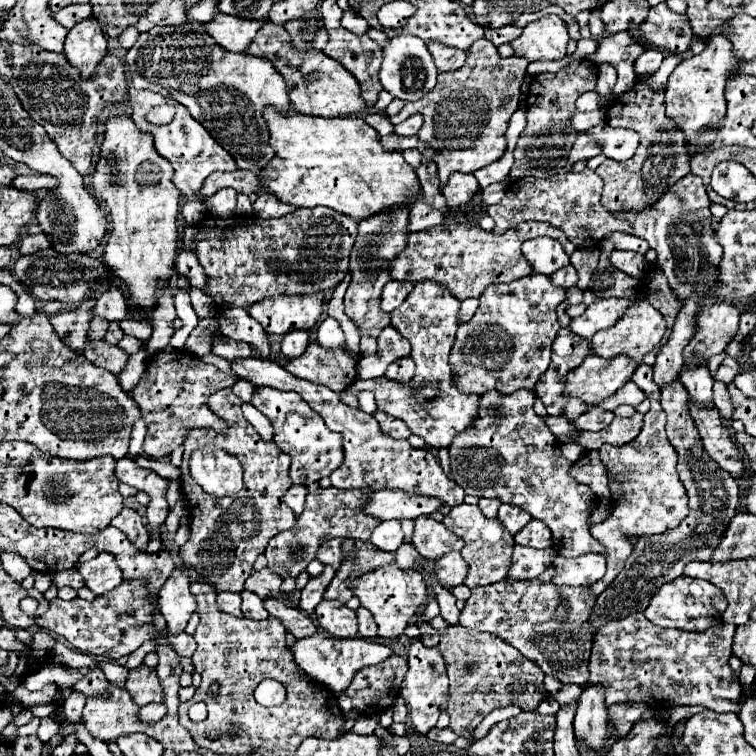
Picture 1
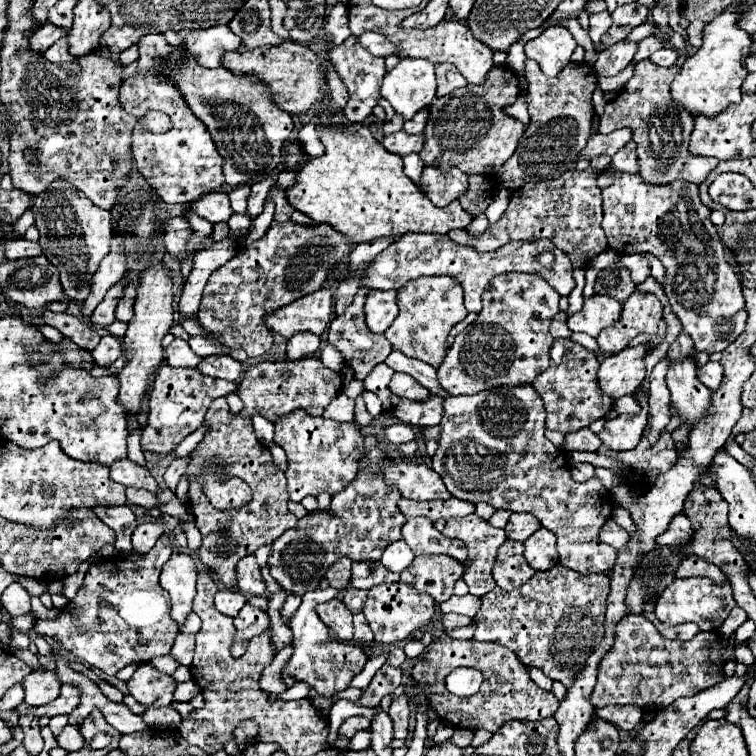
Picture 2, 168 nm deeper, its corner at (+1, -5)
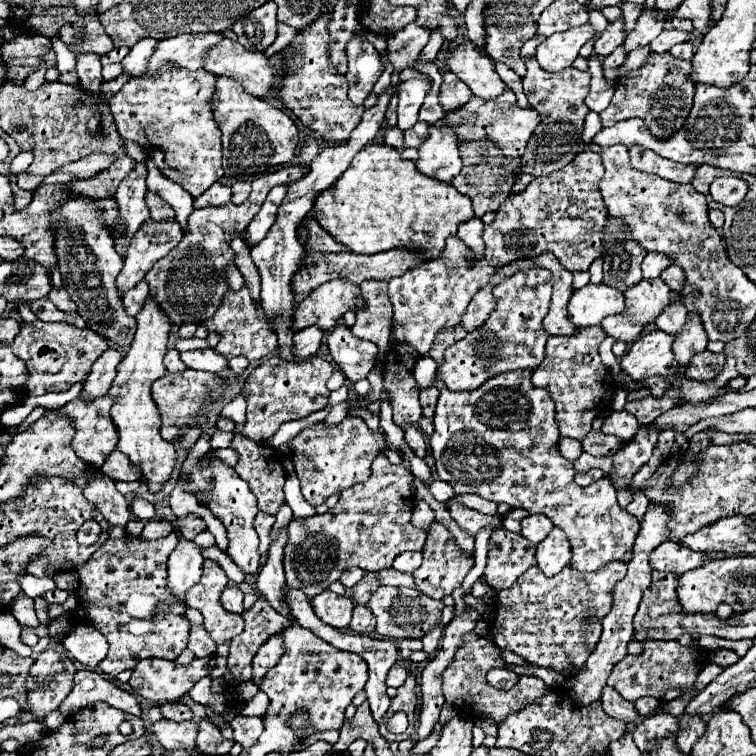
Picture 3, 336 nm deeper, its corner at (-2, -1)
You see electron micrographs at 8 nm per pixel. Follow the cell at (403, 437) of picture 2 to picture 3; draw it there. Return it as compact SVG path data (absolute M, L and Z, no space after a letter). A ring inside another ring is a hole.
M409 426L409 428L405 430L405 442L415 450L415 454L417 454L419 458L425 456L427 444L425 444L425 436L421 434L421 430L417 430L415 426Z

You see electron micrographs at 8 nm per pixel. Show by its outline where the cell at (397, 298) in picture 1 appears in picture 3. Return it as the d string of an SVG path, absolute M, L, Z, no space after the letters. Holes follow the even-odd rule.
M363 282L361 284L363 306L357 310L357 322L351 332L357 338L371 340L379 346L379 356L387 354L387 340L393 326L393 304L389 302L387 282Z

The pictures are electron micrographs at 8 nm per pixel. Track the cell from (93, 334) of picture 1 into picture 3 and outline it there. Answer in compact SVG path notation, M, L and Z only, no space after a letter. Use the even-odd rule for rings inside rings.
M177 220L165 222L145 222L141 230L135 234L127 258L123 262L123 270L117 276L117 288L121 294L131 290L137 282L143 280L147 270L167 256L183 238L183 230Z

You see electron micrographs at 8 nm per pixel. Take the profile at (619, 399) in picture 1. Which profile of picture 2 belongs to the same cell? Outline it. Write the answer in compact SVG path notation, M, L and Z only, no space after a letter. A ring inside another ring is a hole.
M554 340L550 348L550 366L546 372L538 374L532 382L534 390L540 394L548 418L546 428L558 430L562 434L576 432L580 428L590 426L594 420L604 418L612 410L612 398L602 396L602 390L598 386L596 370L598 370L598 358L594 352L586 350L578 342L572 340Z

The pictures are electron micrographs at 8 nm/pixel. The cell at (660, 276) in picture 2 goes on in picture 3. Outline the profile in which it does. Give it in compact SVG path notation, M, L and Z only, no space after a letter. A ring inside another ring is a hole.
M671 264L669 268L665 268L665 272L661 272L661 280L667 282L667 286L671 290L677 290L679 292L681 286L683 286L683 270L679 266Z

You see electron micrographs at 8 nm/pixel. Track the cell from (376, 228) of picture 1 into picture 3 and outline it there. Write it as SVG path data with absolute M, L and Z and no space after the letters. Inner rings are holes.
M339 324L329 332L327 346L333 356L333 362L345 372L347 380L351 382L367 378L367 374L375 366L377 358L375 342L353 336L351 328L345 324Z

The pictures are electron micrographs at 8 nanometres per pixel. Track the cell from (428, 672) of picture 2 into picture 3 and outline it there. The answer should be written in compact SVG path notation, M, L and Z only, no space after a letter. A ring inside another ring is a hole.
M479 636L473 642L461 644L461 650L457 650L453 662L443 672L443 696L445 696L445 702L455 704L465 718L473 718L473 716L491 718L493 722L499 724L509 714L523 710L533 700L537 700L537 698L551 692L551 688L543 680L539 680L535 676L525 676L525 674L519 676L517 686L513 686L511 690L497 690L497 688L493 688L493 686L489 686L485 682L485 674L489 670L493 670L493 668L509 668L505 664L505 660L503 660L501 648L497 644L493 644L493 640L489 640L485 636Z

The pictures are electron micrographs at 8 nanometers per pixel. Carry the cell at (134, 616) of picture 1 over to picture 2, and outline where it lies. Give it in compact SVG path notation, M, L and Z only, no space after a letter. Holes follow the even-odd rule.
M160 536L156 546L140 560L128 560L124 554L114 554L108 558L100 556L98 562L90 564L82 588L78 590L76 598L70 600L68 606L60 612L60 618L54 622L36 620L34 632L58 640L76 658L86 660L90 666L102 670L108 676L114 676L128 664L144 664L158 656L166 656L178 634L178 624L170 618L170 596L158 584L158 576L170 556L172 556L172 542L168 536Z

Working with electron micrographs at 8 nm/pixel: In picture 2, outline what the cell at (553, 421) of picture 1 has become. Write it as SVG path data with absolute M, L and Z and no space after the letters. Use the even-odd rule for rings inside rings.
M588 428L586 430L578 430L574 434L566 434L566 442L564 442L564 448L566 450L586 450L586 452L596 452L598 448L602 446L600 438L590 432Z

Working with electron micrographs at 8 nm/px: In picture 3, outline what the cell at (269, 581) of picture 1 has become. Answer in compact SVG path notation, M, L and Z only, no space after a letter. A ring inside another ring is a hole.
M213 462L211 468L199 468L193 466L191 474L189 474L189 484L187 490L193 494L201 494L205 490L211 492L209 500L207 500L207 508L225 524L227 534L229 534L229 548L227 554L231 556L231 560L241 568L241 572L245 576L257 576L259 568L261 568L261 560L259 560L259 538L257 532L253 528L253 520L257 516L257 498L255 494L249 490L249 484L245 480L241 480L237 476L237 472L233 472L233 468L221 464L221 462Z

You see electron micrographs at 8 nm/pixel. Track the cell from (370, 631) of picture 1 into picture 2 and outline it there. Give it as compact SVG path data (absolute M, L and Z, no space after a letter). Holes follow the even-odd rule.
M354 614L354 640L360 644L370 644L374 640L374 634L364 618L364 614Z

